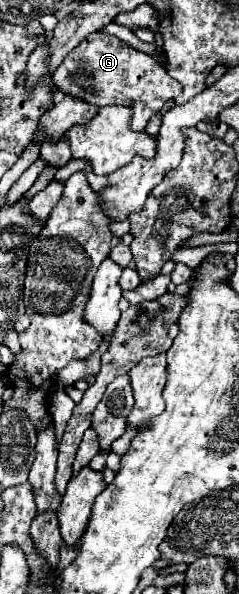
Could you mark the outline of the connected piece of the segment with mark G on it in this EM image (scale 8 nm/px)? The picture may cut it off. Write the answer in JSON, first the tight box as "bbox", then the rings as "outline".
{"bbox":[52,33,182,129],"outline":[[[90,33],[74,47],[64,63],[52,75],[54,85],[70,95],[86,99],[98,107],[104,105],[126,105],[132,107],[134,115],[130,121],[132,129],[144,129],[150,117],[160,111],[166,101],[174,101],[182,93],[182,85],[166,73],[166,67],[148,53],[140,53],[112,37],[108,33]]]}

